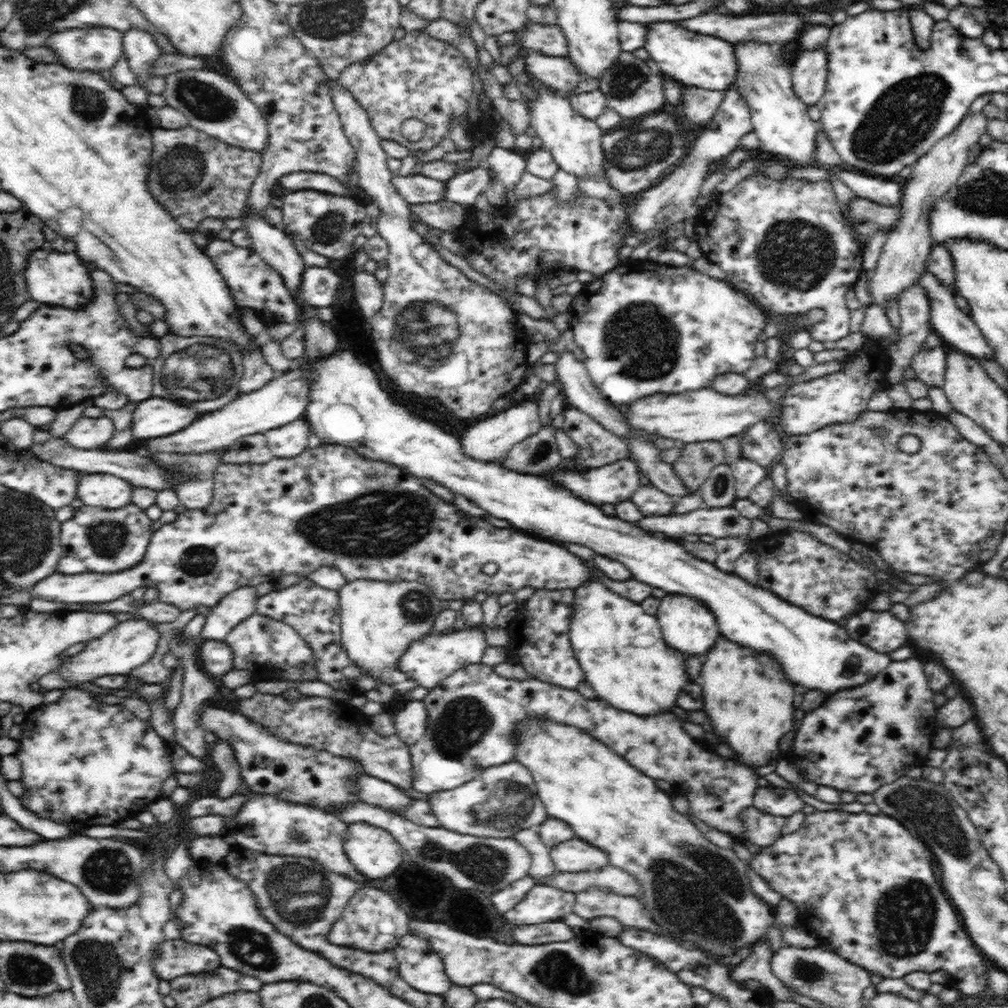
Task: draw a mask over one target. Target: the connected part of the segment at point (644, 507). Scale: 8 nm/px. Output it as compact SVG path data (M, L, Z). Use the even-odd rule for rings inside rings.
M653 485L638 486L638 490L635 490L631 501L639 507L644 517L672 515L671 511L677 504L675 498L665 494Z

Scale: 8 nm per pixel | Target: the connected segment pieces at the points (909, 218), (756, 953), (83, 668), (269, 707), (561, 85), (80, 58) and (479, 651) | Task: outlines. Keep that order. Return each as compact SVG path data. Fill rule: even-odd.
M966 113L954 130L946 138L938 140L928 154L924 154L912 166L908 184L904 184L903 198L900 204L900 222L887 232L886 242L882 248L874 275L868 280L871 302L880 308L886 308L888 302L896 300L907 289L918 284L918 278L927 271L926 264L933 246L929 233L929 212L933 202L953 187L968 164L968 152L986 134L988 118L984 114Z
M766 939L758 941L752 947L752 952L738 966L728 966L730 979L734 983L756 980L762 985L762 991L773 992L778 1000L790 1000L788 988L775 976L771 970L772 949Z
M132 614L121 618L118 626L100 638L88 641L85 648L78 654L64 658L54 670L61 678L72 682L93 682L93 678L105 674L126 675L133 669L152 658L160 642L160 624L150 620L135 620Z
M256 693L252 698L240 698L234 711L246 714L260 725L266 725L272 733L293 734L299 742L322 742L330 750L354 750L370 762L374 777L391 782L404 789L412 788L413 760L409 746L397 735L381 736L368 723L369 716L360 709L355 710L346 702L334 702L328 698L302 696L298 700L288 700L281 695Z
M534 52L527 55L526 63L545 86L558 91L574 92L583 80L568 57L545 56Z
M93 27L82 28L80 30L68 30L66 34L50 35L49 40L45 43L58 55L58 64L62 67L71 68L71 70L90 70L100 72L111 70L123 55L123 34L110 27Z
M476 628L440 634L440 636L426 634L422 638L414 638L409 642L401 657L398 658L397 668L406 676L416 680L420 686L432 690L455 670L468 666L470 663L480 663L486 647L488 644L484 632Z

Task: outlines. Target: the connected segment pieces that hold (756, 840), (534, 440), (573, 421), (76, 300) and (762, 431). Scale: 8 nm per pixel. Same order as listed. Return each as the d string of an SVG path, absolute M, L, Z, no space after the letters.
M754 805L746 808L740 819L744 821L744 837L756 846L767 847L781 836L780 828L788 822L788 817L774 816L758 810Z
M546 425L526 440L514 444L500 463L508 470L536 475L550 468L556 468L560 460L564 458L559 453L555 428Z
M569 405L562 413L563 428L577 446L577 455L568 464L587 470L630 456L628 444L590 415Z
M47 245L42 246L42 249L34 249L29 254L23 273L31 298L47 305L77 309L78 306L85 305L94 293L87 267L76 252L58 252Z
M764 421L756 422L750 430L738 435L741 456L770 470L783 454L783 435L776 426L773 428Z

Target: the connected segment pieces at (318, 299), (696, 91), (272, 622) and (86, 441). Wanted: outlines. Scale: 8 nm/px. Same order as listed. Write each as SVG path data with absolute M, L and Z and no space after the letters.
M304 266L302 284L294 297L299 304L310 307L330 307L341 284L341 279L331 268Z
M681 86L683 90L679 106L682 106L684 116L696 124L708 122L716 114L725 93L696 86Z
M254 613L230 630L222 640L231 649L231 670L246 670L250 678L274 678L290 684L322 682L317 663L320 658L289 624Z
M82 415L64 439L74 447L92 450L104 447L114 434L114 423L108 417L90 418Z

